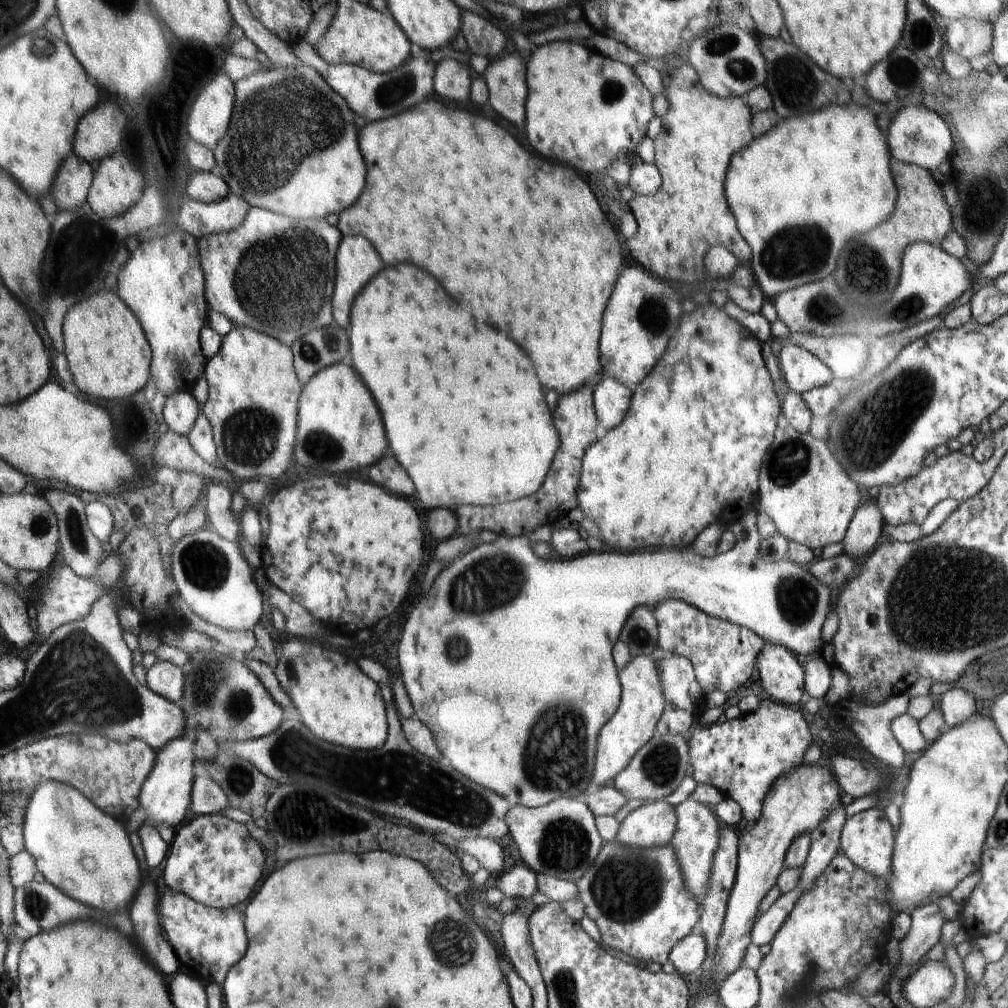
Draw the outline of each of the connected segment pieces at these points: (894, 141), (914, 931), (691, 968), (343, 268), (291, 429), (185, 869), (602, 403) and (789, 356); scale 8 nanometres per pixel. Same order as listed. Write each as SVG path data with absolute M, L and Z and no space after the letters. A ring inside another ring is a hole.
M923 104L895 111L886 134L890 155L899 162L920 166L937 174L939 165L952 155L954 140L946 122Z
M938 901L922 905L909 912L912 919L912 927L908 934L900 941L900 956L896 964L896 976L908 977L913 973L916 962L920 962L929 951L938 944L941 930L946 922Z
M704 934L684 936L670 952L669 961L679 975L694 974L706 961L707 949Z
M344 235L336 259L336 322L348 330L351 325L351 306L360 290L382 270L382 260L372 244L362 236Z
M232 327L223 338L220 350L206 360L204 370L209 396L202 404L202 412L209 420L217 450L217 463L222 469L242 480L264 478L270 481L282 476L290 462L295 461L296 418L302 386L296 380L294 367L294 351L288 344L250 327Z
M221 813L198 815L195 820L176 829L173 844L166 858L163 876L172 891L188 895L197 903L218 910L238 907L256 888L264 870L264 856L260 844L250 836L245 824L227 818Z
M606 376L594 388L593 402L600 432L613 430L624 420L630 410L633 391L623 384Z
M786 344L778 356L778 363L787 386L798 395L828 386L834 378L820 358L800 346Z

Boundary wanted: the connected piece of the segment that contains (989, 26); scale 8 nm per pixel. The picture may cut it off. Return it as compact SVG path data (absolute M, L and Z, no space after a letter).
M968 17L951 19L946 27L944 40L952 52L970 61L990 52L993 43L993 22Z

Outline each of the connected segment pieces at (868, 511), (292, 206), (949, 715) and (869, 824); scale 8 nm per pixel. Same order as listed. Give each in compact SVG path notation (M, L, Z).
M869 496L864 505L856 510L848 532L842 540L842 554L850 558L864 558L876 546L883 532L884 516L878 506L878 498Z
M300 64L298 67L266 68L264 71L251 74L236 82L236 104L230 128L213 151L216 164L215 172L227 182L231 193L242 197L251 207L262 207L274 213L280 212L280 215L287 215L292 219L324 219L324 216L330 212L340 214L344 208L348 208L356 202L356 198L360 196L364 182L366 182L366 164L364 164L364 158L358 148L358 130L354 126L354 111L344 97L332 90L330 84L314 67L306 64Z
M952 688L943 695L942 700L940 700L941 710L945 724L950 728L966 724L968 718L972 718L974 714L978 713L974 698L964 690Z
M870 808L864 812L856 812L852 818L845 820L841 831L841 852L852 860L852 863L866 872L884 878L886 883L892 882L892 854L894 853L895 831L886 817L884 810Z

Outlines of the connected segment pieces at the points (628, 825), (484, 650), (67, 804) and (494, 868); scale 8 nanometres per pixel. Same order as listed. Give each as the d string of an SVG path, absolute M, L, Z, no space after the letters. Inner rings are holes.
M661 799L630 812L620 824L615 840L630 848L667 846L675 831L676 808Z
M753 507L747 510L737 520L731 522L731 528L735 534L735 546L728 550L726 553L718 553L714 557L704 558L704 556L698 556L694 554L691 548L688 549L660 549L660 550L646 550L646 552L628 552L628 553L616 553L616 552L600 552L589 551L588 553L578 555L570 560L542 560L532 551L531 539L532 536L522 535L519 537L509 537L508 535L488 536L479 544L474 546L474 550L468 551L468 554L464 555L464 558L460 557L460 562L451 562L452 566L448 566L446 570L442 570L438 574L438 578L434 580L430 592L420 600L420 604L414 608L413 612L409 615L409 618L405 624L404 632L400 642L398 644L398 666L400 666L399 674L401 681L404 682L404 686L408 691L408 696L413 704L415 715L428 727L436 736L435 743L438 744L438 748L442 750L443 756L448 756L448 748L452 744L460 746L460 738L462 736L442 736L440 732L446 732L446 728L442 728L440 724L446 726L446 720L448 716L444 716L444 710L436 714L436 706L446 702L446 700L452 700L454 708L460 708L460 700L468 700L464 698L468 692L474 694L474 706L476 702L480 700L478 696L486 698L490 708L492 708L492 702L494 700L494 692L498 692L502 698L502 694L512 694L508 696L508 700L520 700L520 706L516 702L516 708L510 706L510 710L506 710L506 716L502 716L502 724L496 726L496 730L492 732L490 738L482 740L482 742L474 742L470 740L470 752L472 756L468 758L450 758L450 764L458 770L460 774L468 777L471 781L482 785L488 790L494 791L496 794L502 795L509 804L513 806L527 806L527 807L541 807L548 804L551 800L557 798L579 798L582 797L587 791L592 789L591 772L592 772L592 759L596 753L598 732L600 728L604 726L606 722L616 713L621 700L621 685L619 682L619 671L616 669L613 660L613 648L614 644L619 640L622 628L626 624L626 620L630 618L632 612L639 606L647 606L653 608L658 602L664 602L664 600L680 600L686 602L690 606L694 606L698 610L702 610L708 617L720 618L736 624L749 630L752 630L755 634L758 634L760 638L764 638L764 641L770 640L776 645L784 646L793 655L800 654L800 656L806 656L806 654L815 653L821 650L826 644L821 638L821 632L823 624L828 616L830 610L832 610L831 604L831 589L820 582L816 576L812 576L812 572L803 570L801 565L796 562L791 562L786 558L779 562L768 562L767 559L760 556L760 536L756 526L756 518L758 511Z
M44 782L32 795L23 828L26 850L36 862L39 878L69 898L110 912L126 906L137 893L138 861L122 824L104 814L83 791L60 782Z
M466 837L453 847L460 848L464 854L476 857L482 868L489 870L490 876L498 878L502 874L504 854L498 842L488 837Z

